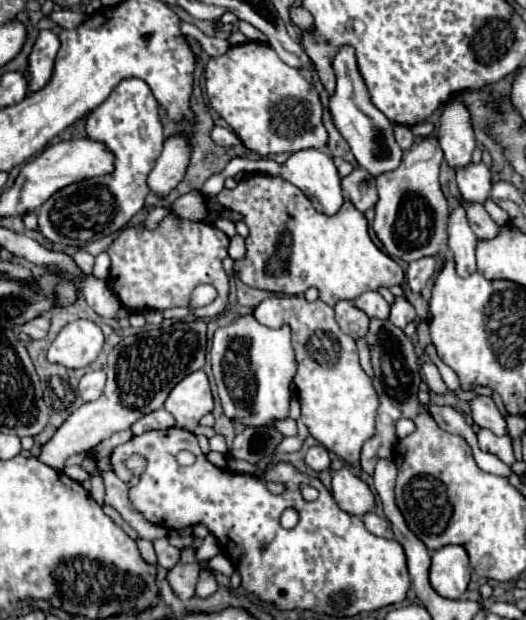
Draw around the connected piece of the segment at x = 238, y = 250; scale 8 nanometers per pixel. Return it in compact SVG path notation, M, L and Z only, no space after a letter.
M239 234L231 238L231 244L229 244L229 256L231 256L233 260L239 260L239 258L245 256L245 240L243 240Z

